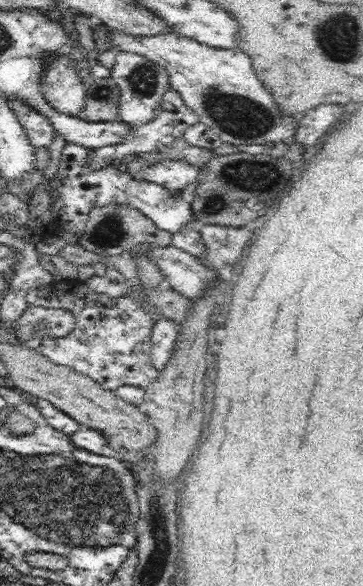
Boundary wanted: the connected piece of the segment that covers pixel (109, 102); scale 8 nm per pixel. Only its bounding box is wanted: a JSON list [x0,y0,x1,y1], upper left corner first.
[75,75,120,122]

